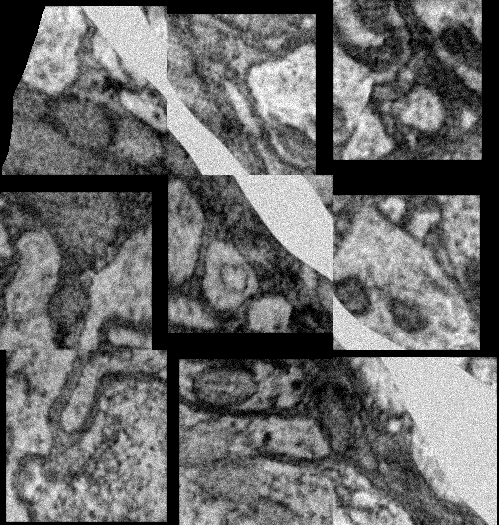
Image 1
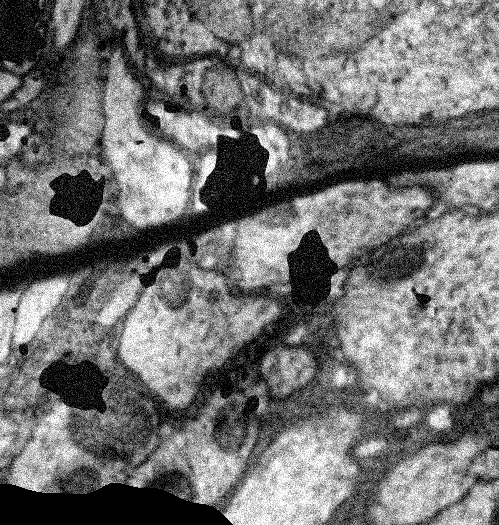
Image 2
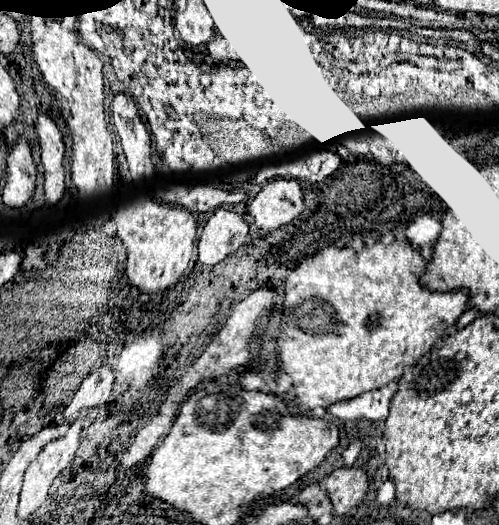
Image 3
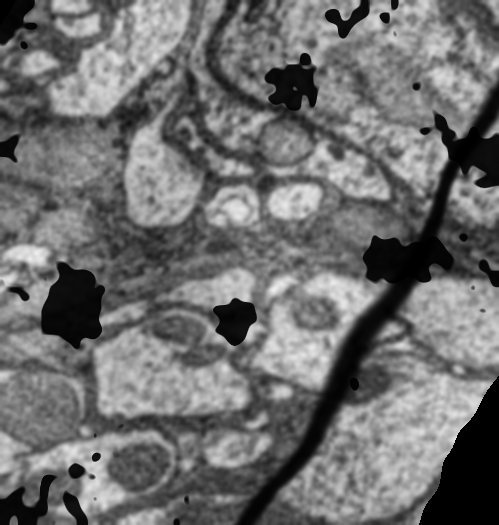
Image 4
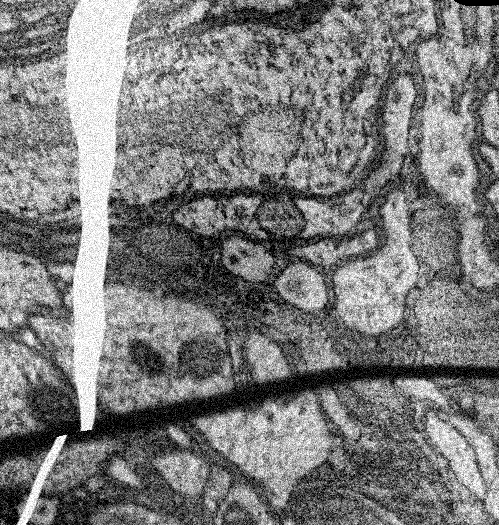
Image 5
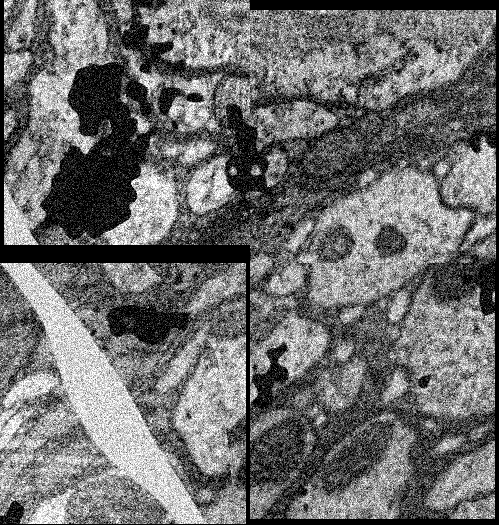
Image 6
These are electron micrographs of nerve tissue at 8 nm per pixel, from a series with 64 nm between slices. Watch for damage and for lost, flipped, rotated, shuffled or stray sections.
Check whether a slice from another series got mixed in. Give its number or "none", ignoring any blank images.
none

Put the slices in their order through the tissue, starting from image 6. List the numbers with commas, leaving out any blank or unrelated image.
6, 4, 1, 5, 3, 2

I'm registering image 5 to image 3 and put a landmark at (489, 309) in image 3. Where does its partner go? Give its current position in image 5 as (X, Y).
(15, 339)

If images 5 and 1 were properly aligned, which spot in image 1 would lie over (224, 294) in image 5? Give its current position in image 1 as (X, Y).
(306, 325)

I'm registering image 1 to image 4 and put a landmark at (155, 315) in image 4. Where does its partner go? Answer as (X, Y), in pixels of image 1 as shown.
(275, 139)

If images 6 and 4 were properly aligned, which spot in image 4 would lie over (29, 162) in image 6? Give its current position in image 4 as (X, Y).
(92, 64)

